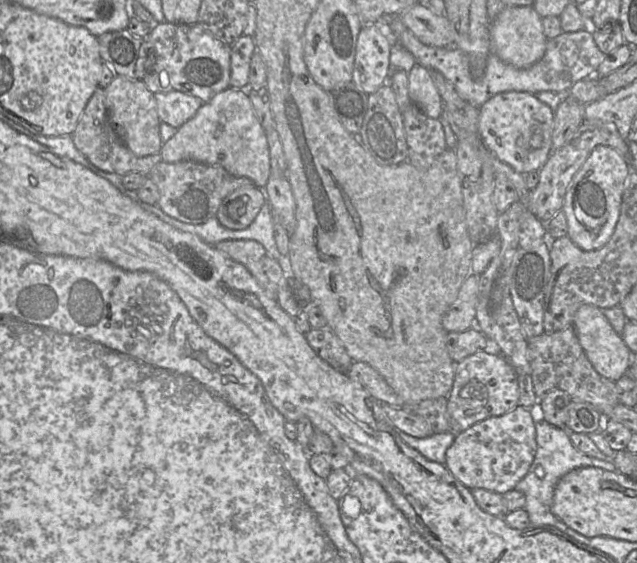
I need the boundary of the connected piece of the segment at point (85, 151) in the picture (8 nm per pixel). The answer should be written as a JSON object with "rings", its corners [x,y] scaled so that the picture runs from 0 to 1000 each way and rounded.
{"rings":[[[155,153],[138,179],[119,229],[111,238],[121,265],[155,300],[195,313],[206,306],[218,306],[232,313],[237,300],[251,288],[253,275],[240,274],[215,279],[196,258],[176,222],[165,187],[165,156]]]}

